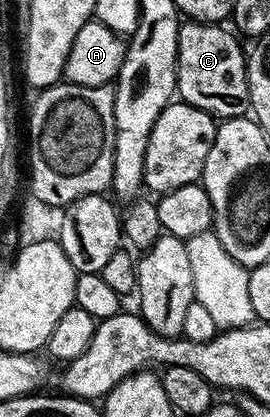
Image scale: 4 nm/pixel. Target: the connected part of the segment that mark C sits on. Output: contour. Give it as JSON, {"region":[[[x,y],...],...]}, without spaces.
{"region":[[[186,20],[177,31],[177,87],[176,96],[189,105],[199,107],[215,119],[243,117],[250,112],[249,71],[246,50],[241,50],[238,38],[221,29],[220,24]]]}

